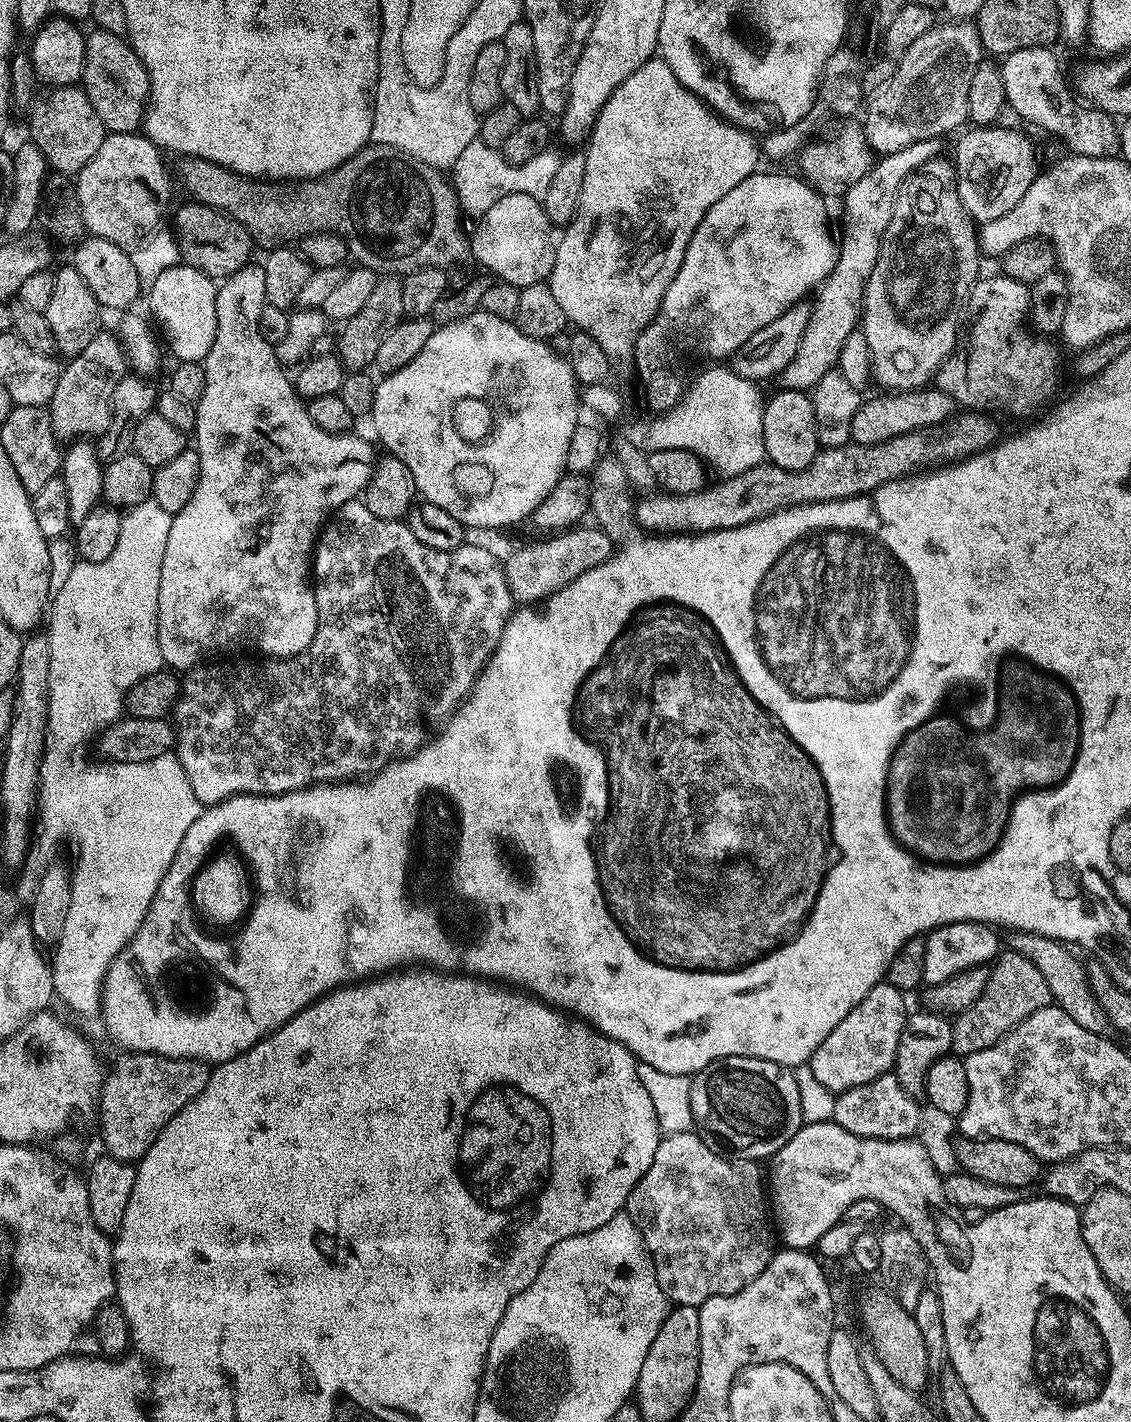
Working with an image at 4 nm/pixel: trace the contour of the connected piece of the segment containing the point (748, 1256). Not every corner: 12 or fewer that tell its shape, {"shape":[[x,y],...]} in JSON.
{"shape":[[665,1135],[626,1215],[673,1305],[772,1260],[761,1165]]}

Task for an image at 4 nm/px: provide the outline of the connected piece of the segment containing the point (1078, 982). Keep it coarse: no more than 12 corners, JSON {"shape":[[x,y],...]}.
{"shape":[[1013,929],[1009,951],[1034,963],[1078,1026],[1111,1033],[1085,965],[1063,941]]}

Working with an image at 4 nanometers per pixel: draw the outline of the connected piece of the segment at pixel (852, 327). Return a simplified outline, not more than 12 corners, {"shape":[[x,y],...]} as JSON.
{"shape":[[939,139],[880,156],[843,193],[836,265],[785,389],[811,390],[861,323],[898,186]]}

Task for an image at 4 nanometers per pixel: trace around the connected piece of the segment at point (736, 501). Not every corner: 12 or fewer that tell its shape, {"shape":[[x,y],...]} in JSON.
{"shape":[[964,410],[882,444],[765,462],[694,494],[635,501],[648,534],[746,526],[803,504],[867,496],[998,440]]}

